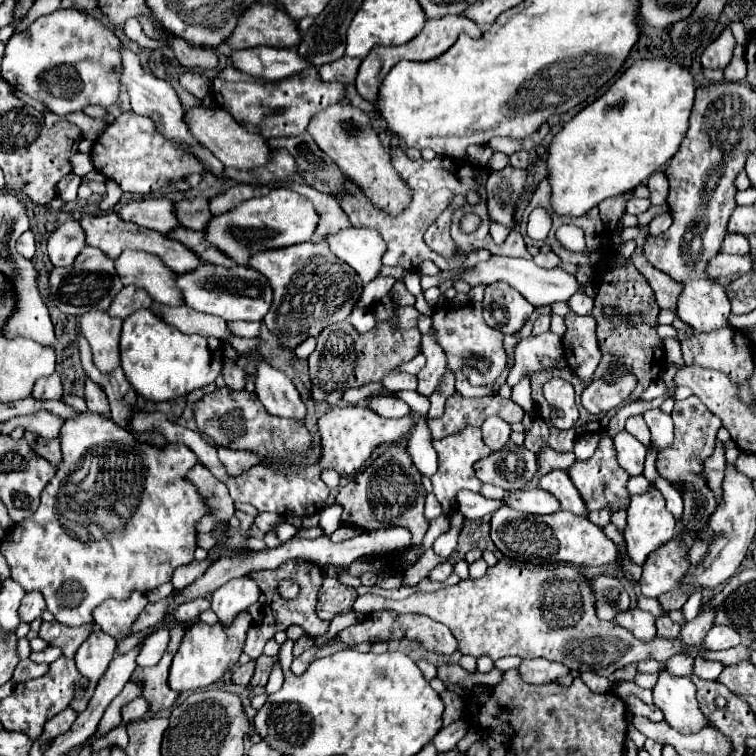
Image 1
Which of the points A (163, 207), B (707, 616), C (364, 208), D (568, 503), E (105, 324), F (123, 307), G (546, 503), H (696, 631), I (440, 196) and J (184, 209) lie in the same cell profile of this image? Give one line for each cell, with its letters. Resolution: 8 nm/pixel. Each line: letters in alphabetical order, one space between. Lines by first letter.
A
B H
C I
D
E
F
G
J

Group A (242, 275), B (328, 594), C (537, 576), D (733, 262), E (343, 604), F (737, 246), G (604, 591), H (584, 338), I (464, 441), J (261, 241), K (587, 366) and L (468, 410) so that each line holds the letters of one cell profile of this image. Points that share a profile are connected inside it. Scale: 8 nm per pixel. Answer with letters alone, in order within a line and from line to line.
A
B E
C
D
F
G
H K
I
J
L

